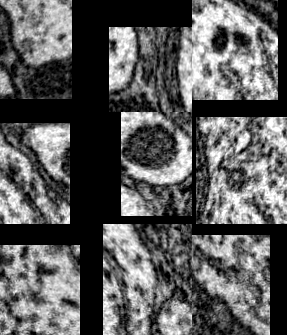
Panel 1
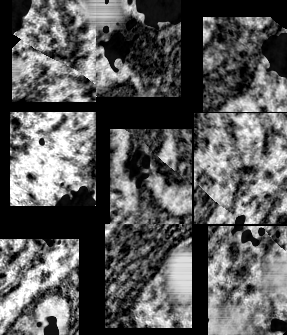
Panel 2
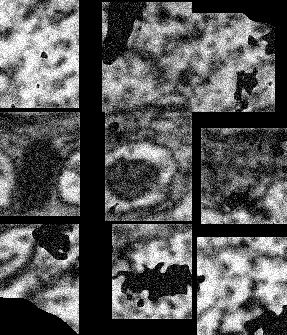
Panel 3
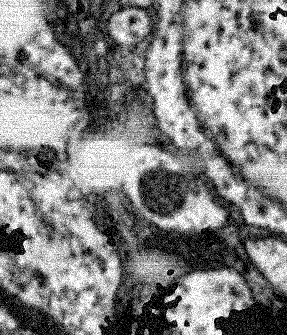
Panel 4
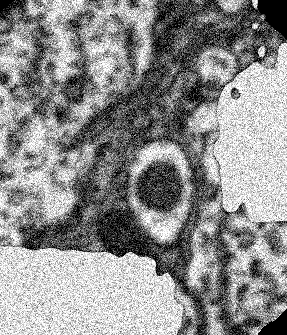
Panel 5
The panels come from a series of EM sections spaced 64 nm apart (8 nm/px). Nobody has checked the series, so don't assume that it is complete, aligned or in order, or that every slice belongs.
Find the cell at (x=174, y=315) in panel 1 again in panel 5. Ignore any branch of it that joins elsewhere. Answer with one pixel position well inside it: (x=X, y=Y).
(x=217, y=67)

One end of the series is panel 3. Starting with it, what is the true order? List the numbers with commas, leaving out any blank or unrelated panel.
3, 5, 1, 4, 2

